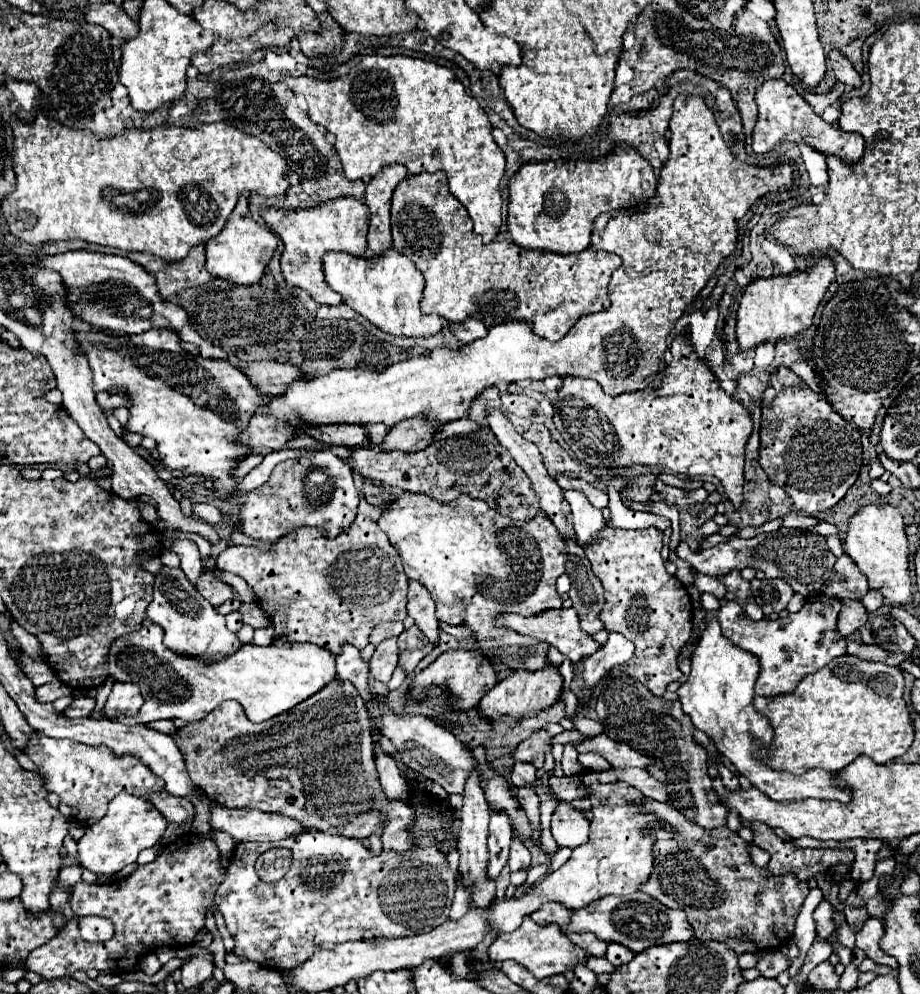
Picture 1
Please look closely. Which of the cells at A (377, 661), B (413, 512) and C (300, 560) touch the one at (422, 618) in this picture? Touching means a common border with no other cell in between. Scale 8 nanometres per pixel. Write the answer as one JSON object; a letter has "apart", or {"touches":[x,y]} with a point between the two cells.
{"A":"apart","B":{"touches":[430,595]},"C":{"touches":[406,598]}}

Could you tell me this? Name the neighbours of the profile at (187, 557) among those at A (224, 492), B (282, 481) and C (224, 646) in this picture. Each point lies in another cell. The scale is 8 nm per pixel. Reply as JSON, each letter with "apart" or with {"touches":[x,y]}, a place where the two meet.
{"A":"apart","B":"apart","C":{"touches":[185,576]}}

